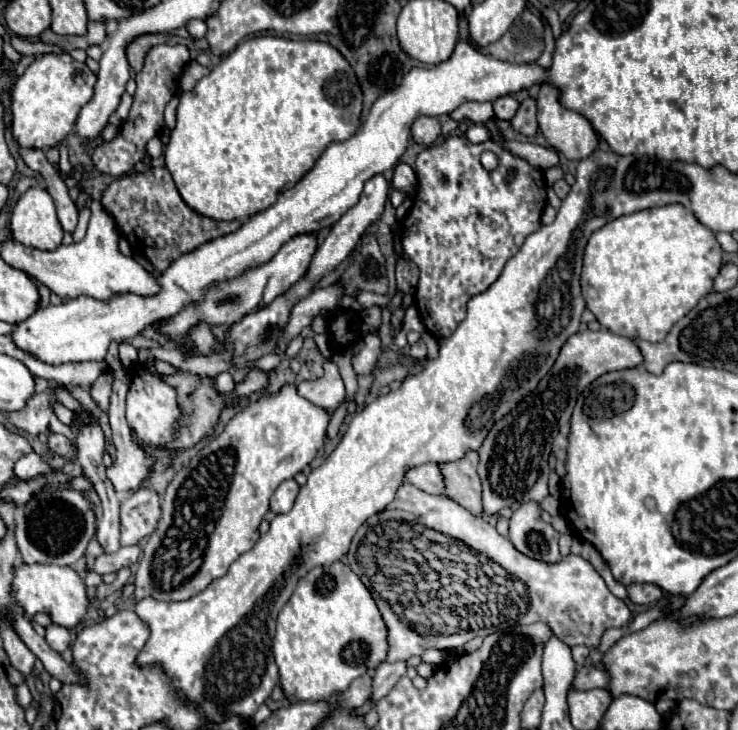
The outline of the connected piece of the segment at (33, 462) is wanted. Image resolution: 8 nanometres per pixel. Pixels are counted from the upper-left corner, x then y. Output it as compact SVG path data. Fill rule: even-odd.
M35 452L19 458L17 464L13 466L13 472L15 472L17 478L23 478L23 480L29 480L29 478L33 478L37 474L53 474L53 470Z

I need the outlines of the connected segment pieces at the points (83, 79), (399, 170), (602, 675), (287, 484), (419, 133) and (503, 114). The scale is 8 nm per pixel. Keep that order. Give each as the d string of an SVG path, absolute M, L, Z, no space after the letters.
M65 52L43 54L41 58L37 58L25 70L25 74L17 78L11 90L11 132L15 142L21 148L47 150L65 140L75 126L79 110L91 100L95 82L97 76L87 68L87 64L73 60Z
M399 162L393 170L393 188L399 188L403 190L407 196L413 192L413 184L415 184L415 172L409 164L405 162Z
M593 664L593 670L575 674L571 686L575 690L593 690L593 688L607 688L607 682L609 682L609 676L603 664Z
M285 480L273 494L271 498L271 510L275 514L281 514L281 512L289 512L297 500L297 494L299 494L299 484L295 480Z
M419 116L411 126L411 136L419 144L431 146L439 138L439 134L441 134L441 124L437 118L431 116Z
M501 96L493 102L493 110L499 120L511 120L515 116L517 108L519 108L519 102L515 96Z

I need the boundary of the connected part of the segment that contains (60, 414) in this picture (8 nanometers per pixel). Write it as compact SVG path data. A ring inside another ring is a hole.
M51 402L51 408L53 408L53 412L55 412L55 416L63 422L63 424L73 424L73 420L75 420L75 414L73 414L73 410L69 410L69 408L65 408L61 402Z

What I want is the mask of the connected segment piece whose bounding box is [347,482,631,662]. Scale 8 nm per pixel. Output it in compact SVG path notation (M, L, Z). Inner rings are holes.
M409 482L401 484L387 510L371 516L357 530L347 558L351 570L371 592L387 624L389 652L385 662L421 656L427 648L459 648L469 638L485 638L487 634L533 622L549 624L555 636L567 646L581 644L595 648L607 628L621 628L631 618L627 604L611 594L605 580L581 556L569 554L557 564L527 558L511 546L509 538L501 536L495 526L483 518L475 518L449 498L427 494ZM501 578L505 578L505 584L499 582Z

